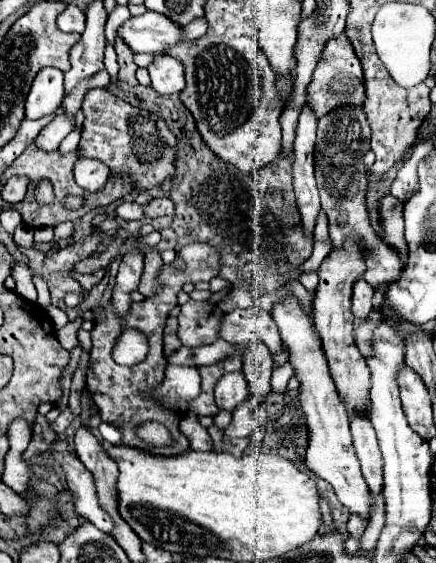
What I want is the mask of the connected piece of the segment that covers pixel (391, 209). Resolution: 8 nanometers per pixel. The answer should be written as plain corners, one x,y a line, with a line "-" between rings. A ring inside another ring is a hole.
386,196
384,204
378,206
382,220
382,242
394,248
406,266
406,240
404,240
404,218
402,218
402,202
398,198

